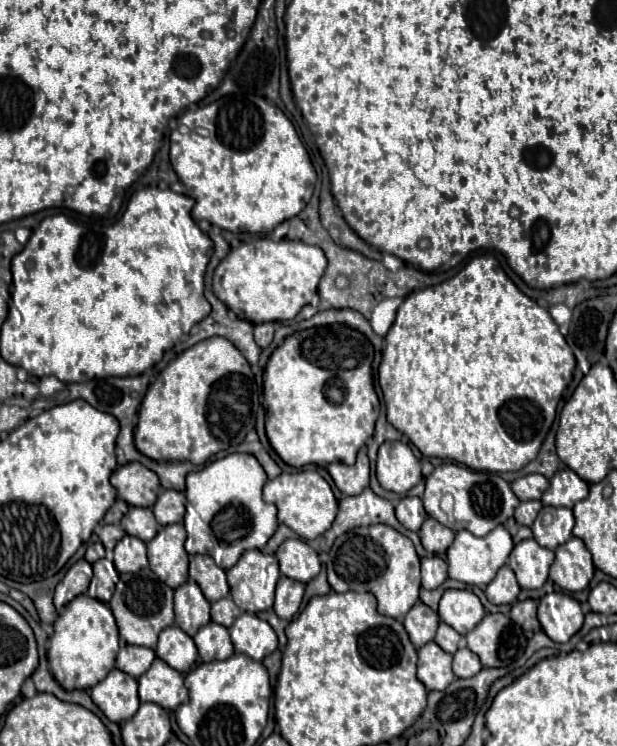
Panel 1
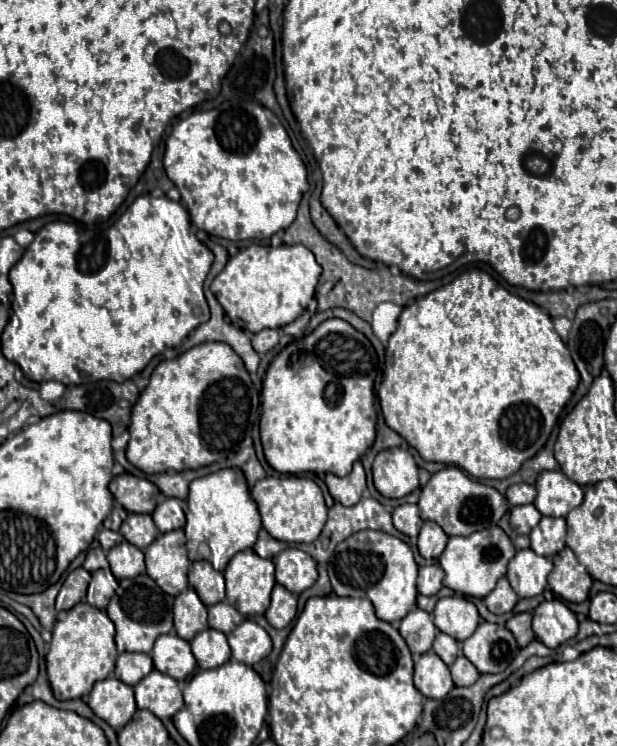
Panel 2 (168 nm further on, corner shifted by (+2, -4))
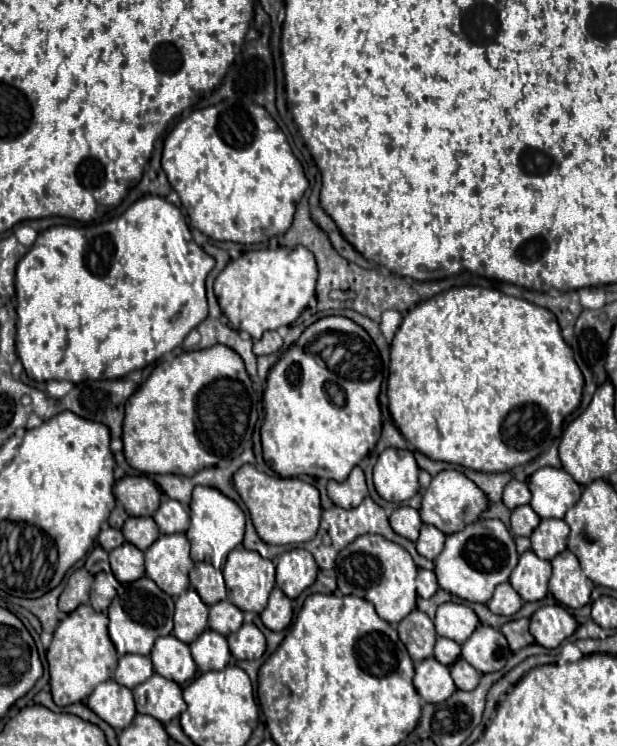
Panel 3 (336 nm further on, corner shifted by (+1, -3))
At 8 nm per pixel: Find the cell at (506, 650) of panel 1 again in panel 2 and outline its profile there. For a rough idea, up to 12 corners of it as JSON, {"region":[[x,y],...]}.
{"region":[[483,621],[463,641],[479,673],[501,673],[519,653],[505,625]]}

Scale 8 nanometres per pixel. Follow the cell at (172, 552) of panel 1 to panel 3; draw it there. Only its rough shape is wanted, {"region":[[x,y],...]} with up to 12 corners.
{"region":[[164,534],[146,552],[146,576],[170,596],[194,566],[184,534]]}

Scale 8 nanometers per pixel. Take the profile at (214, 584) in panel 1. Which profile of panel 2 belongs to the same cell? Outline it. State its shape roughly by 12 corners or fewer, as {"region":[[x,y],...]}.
{"region":[[195,561],[189,585],[205,605],[225,601],[223,573],[209,561]]}

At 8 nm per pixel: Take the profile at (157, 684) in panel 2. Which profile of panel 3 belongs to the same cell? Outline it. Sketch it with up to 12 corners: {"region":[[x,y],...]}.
{"region":[[160,674],[134,688],[140,714],[162,724],[186,710],[182,688]]}

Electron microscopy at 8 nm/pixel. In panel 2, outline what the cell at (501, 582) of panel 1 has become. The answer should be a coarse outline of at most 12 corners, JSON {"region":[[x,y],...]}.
{"region":[[497,581],[497,587],[483,601],[491,613],[513,611],[519,601],[509,581]]}

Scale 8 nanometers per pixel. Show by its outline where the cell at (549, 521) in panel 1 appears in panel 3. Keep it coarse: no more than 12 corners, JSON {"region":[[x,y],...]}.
{"region":[[548,518],[532,532],[532,550],[552,560],[566,550],[568,524]]}

